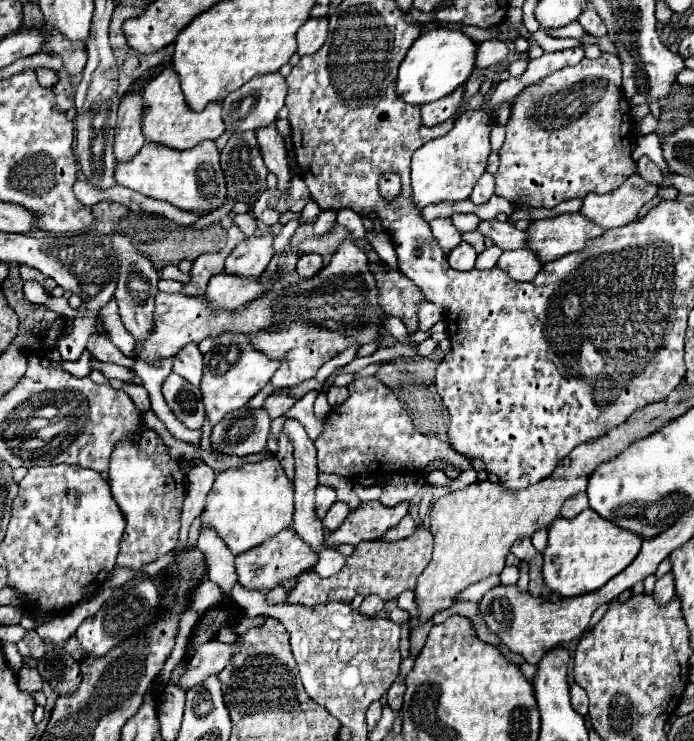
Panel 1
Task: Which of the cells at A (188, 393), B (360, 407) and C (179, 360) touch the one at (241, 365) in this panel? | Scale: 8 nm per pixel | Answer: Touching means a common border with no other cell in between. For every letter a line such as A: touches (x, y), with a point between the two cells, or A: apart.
A: touches (202, 401)
B: apart
C: touches (202, 370)

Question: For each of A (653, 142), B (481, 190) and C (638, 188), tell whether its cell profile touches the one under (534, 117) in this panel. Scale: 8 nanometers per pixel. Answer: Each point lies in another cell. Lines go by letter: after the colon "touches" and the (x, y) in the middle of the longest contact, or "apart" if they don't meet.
A: touches (631, 148)
B: touches (495, 184)
C: touches (610, 191)

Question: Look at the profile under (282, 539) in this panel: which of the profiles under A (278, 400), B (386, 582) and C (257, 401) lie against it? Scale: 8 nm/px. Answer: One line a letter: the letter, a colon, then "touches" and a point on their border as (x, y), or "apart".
A: apart
B: touches (303, 572)
C: apart

